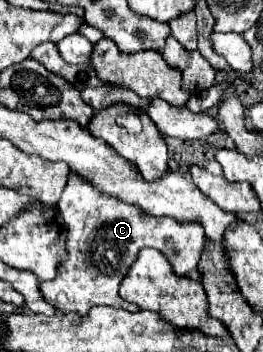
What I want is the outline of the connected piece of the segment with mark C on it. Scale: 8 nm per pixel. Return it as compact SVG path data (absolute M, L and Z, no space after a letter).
M69 175L67 187L57 205L69 231L69 255L67 261L57 269L57 277L41 283L41 293L61 313L87 315L87 311L97 305L111 305L131 313L139 311L139 307L123 301L117 289L141 247L159 249L169 259L177 275L187 275L201 259L205 231L199 227L199 223L177 223L177 219L169 217L143 215L139 207L99 195L99 191L95 191L91 183L83 183L79 175Z

